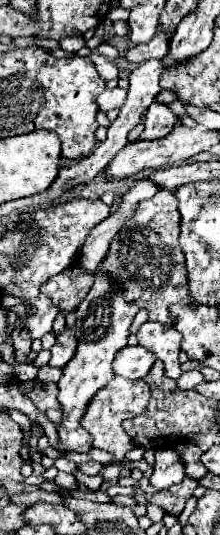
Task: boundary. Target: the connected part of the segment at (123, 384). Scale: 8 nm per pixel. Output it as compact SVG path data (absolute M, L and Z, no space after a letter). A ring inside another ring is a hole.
M115 375L113 381L109 381L103 389L99 389L99 393L95 393L95 397L89 401L81 425L83 425L83 429L87 429L87 433L91 433L95 449L101 449L101 451L107 451L113 455L111 463L123 461L123 457L134 448L132 440L127 437L127 433L123 429L123 421L133 419L139 413L143 413L143 409L147 409L147 405L149 405L149 399L151 399L151 393L149 393L149 387L145 381L141 381L141 379L129 381L129 379ZM95 433L111 433L111 445L107 445L107 437L95 437Z

